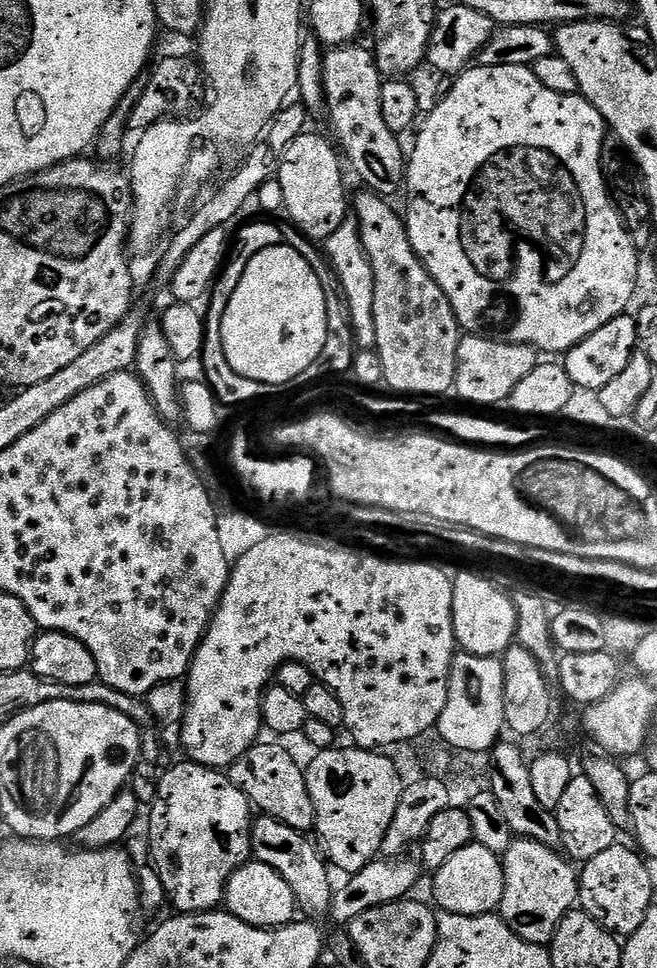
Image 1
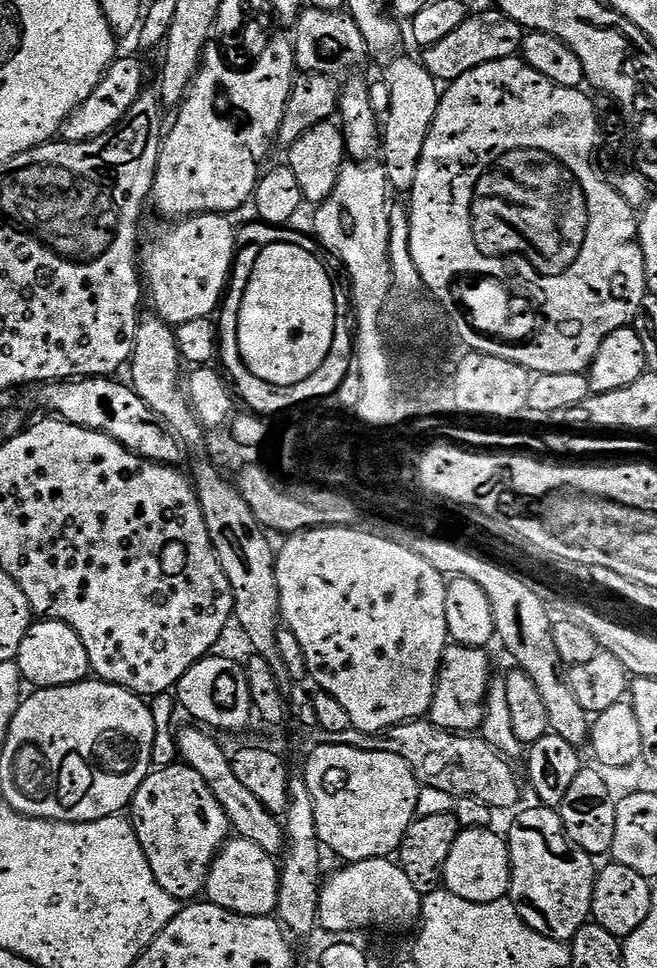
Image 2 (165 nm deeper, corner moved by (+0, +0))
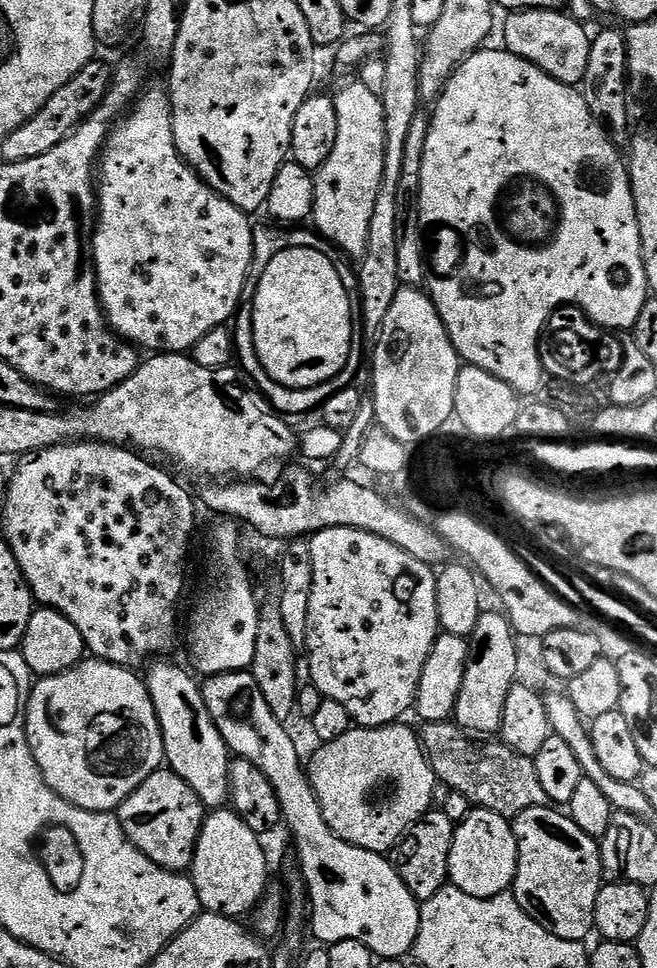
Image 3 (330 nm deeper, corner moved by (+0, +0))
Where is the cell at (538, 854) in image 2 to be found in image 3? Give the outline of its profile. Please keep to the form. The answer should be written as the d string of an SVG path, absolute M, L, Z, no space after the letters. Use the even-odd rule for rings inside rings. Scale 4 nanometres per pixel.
M552 806L522 810L512 820L512 829L518 842L518 866L510 891L518 906L550 934L587 941L596 927L594 902L598 902L604 876L599 843L578 830L571 816Z

